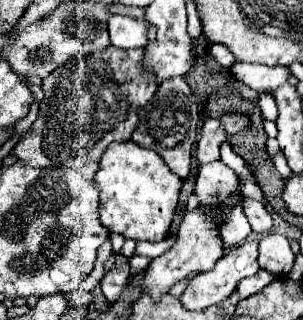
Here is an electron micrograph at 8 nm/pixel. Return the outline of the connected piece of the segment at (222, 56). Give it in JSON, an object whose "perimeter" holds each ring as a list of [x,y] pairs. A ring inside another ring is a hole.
{"perimeter":[[[213,43],[211,45],[211,55],[217,59],[217,63],[221,67],[231,67],[231,63],[235,61],[233,55],[231,55],[231,51],[225,45],[221,45],[221,43]]]}

